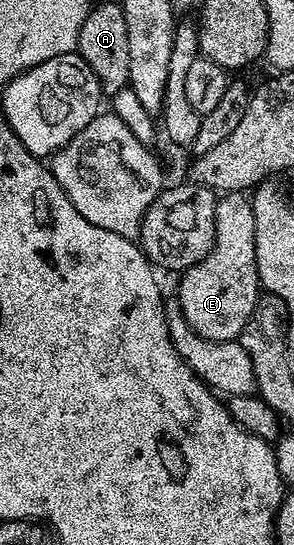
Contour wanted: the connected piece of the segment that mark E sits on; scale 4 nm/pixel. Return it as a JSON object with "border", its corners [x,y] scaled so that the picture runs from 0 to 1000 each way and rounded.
{"border":[[[769,352],[731,376],[731,448],[694,475],[670,479],[609,512],[609,571],[622,585],[667,607],[680,624],[711,629],[779,629],[810,624],[833,596],[857,587],[867,556],[888,539],[888,521],[874,501],[874,464],[867,462],[867,415],[854,367],[830,352]]]}

